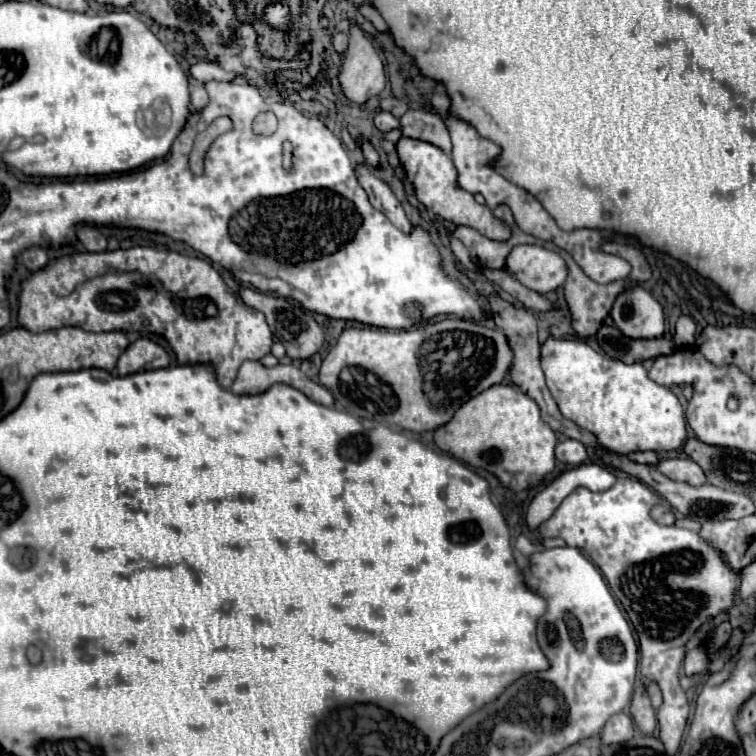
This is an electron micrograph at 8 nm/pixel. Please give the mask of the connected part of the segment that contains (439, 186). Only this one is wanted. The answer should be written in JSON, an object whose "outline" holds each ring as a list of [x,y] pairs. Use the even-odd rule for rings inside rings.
{"outline":[[[400,138],[396,144],[396,152],[400,158],[400,166],[408,178],[408,182],[414,186],[416,198],[428,208],[434,210],[440,218],[456,224],[456,226],[470,226],[478,230],[482,236],[502,242],[510,238],[510,230],[506,224],[496,220],[490,212],[490,208],[480,206],[472,194],[456,188],[456,170],[448,154],[444,154],[438,146],[422,142],[422,140],[412,140],[412,138]]]}

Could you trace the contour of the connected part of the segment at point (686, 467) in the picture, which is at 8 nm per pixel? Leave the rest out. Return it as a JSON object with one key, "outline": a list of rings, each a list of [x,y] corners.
{"outline":[[[664,458],[656,464],[658,472],[676,482],[686,482],[690,486],[702,486],[706,482],[704,472],[690,458]]]}

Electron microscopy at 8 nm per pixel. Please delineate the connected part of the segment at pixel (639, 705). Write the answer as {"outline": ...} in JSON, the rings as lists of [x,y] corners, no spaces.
{"outline":[[[638,686],[634,690],[634,698],[632,698],[632,704],[630,704],[630,714],[632,714],[634,724],[644,734],[652,734],[654,732],[654,728],[656,728],[656,710],[652,708],[644,686]]]}

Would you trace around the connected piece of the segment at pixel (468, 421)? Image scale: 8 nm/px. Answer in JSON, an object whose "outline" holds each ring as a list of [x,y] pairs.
{"outline":[[[496,384],[484,392],[480,392],[476,398],[470,398],[456,410],[454,418],[434,430],[434,442],[436,446],[458,458],[470,468],[482,468],[490,474],[494,474],[504,488],[510,490],[526,490],[530,486],[536,486],[548,472],[554,470],[554,446],[556,446],[556,434],[554,430],[540,420],[540,410],[532,398],[528,398],[524,392],[520,392],[512,384]]]}

